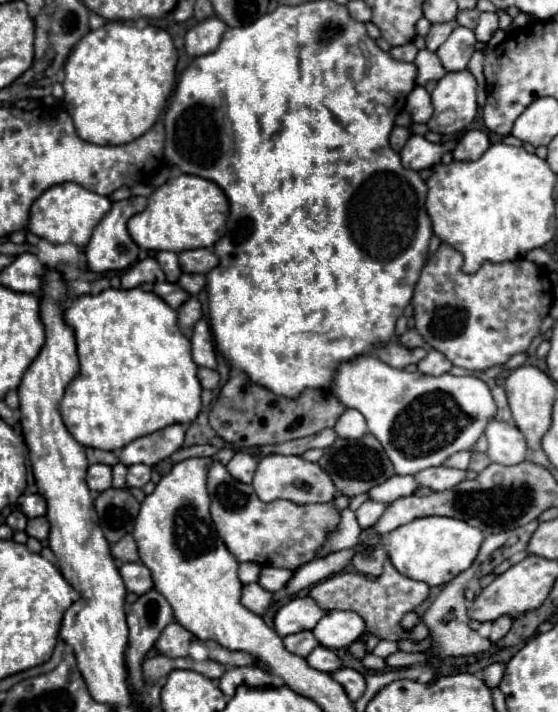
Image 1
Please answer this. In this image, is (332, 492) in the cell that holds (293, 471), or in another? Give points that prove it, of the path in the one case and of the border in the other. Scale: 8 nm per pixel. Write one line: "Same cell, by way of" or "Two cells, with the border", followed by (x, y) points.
Same cell, by way of (313, 479)

